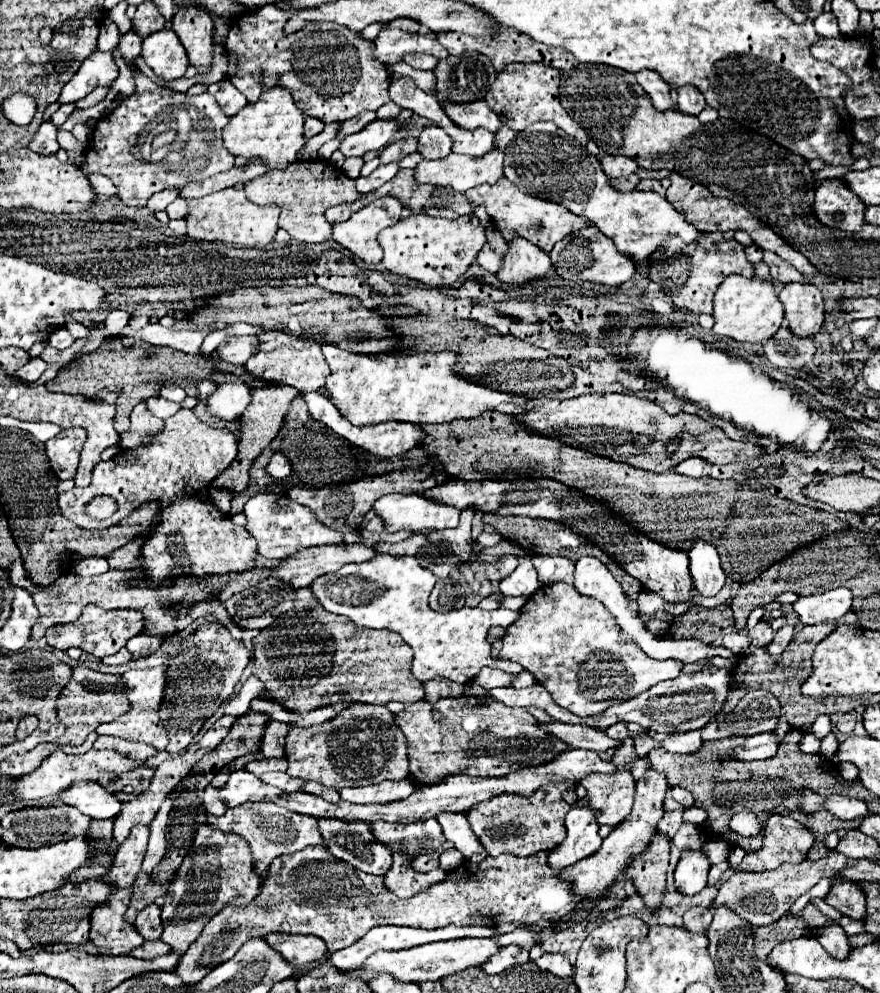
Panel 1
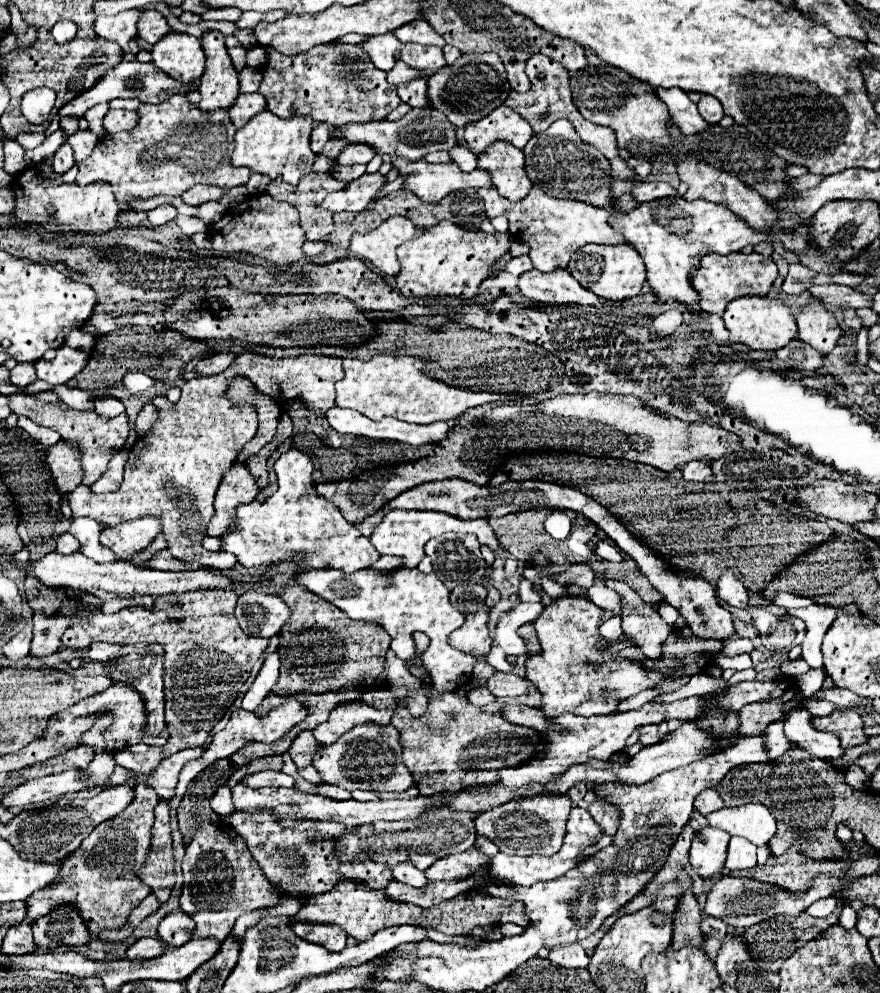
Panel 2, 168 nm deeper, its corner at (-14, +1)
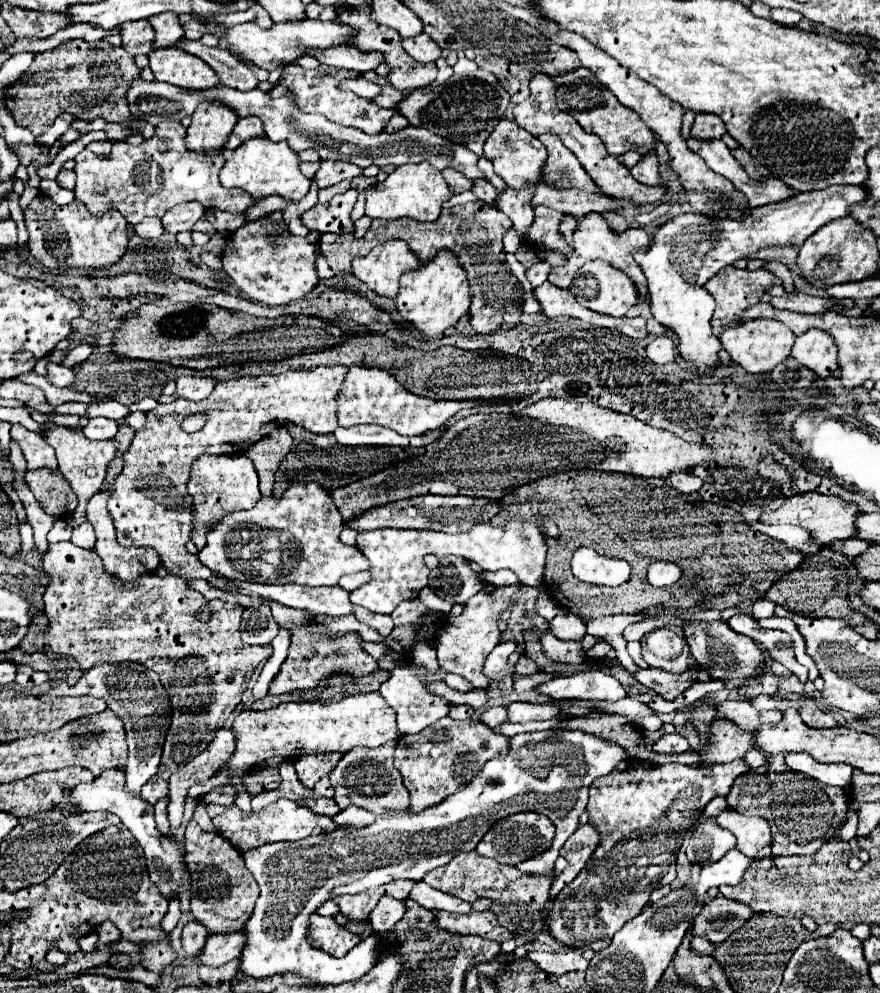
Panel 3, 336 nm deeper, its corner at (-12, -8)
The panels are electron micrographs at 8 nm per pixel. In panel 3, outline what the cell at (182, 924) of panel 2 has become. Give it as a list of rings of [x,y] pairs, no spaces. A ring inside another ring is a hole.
[[[189,921],[185,927],[183,927],[183,933],[181,933],[181,945],[183,945],[183,951],[189,955],[189,957],[195,957],[199,951],[201,951],[201,945],[205,945],[205,937],[209,933],[205,931],[205,927],[197,921]]]

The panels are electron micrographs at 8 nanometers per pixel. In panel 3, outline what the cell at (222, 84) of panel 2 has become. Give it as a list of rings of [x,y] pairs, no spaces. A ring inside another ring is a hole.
[[[203,101],[193,113],[185,145],[187,149],[199,153],[223,149],[235,123],[237,123],[237,113],[231,107],[219,101]]]

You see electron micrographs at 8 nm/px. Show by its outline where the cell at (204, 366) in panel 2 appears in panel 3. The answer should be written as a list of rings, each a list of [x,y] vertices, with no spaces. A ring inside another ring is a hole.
[[[179,377],[175,393],[177,393],[177,397],[183,397],[183,399],[201,401],[207,395],[211,395],[215,385],[217,385],[217,381],[211,377]]]

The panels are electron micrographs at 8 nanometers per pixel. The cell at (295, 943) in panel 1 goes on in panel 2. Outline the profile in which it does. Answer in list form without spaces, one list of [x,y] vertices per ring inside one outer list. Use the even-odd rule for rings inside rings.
[[[295,922],[293,930],[299,938],[309,940],[313,944],[321,944],[331,952],[339,952],[347,944],[347,934],[343,928],[335,924],[307,924],[307,922]]]

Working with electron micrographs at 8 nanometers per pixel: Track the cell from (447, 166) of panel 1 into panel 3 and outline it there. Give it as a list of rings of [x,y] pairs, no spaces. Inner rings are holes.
[[[409,163],[397,167],[383,183],[367,195],[365,215],[373,219],[399,219],[413,217],[419,221],[435,221],[441,213],[441,205],[453,197],[453,189],[445,183],[439,169],[433,169],[429,163]]]

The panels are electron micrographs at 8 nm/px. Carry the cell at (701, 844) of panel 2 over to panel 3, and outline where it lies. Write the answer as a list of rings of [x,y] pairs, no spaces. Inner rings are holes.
[[[707,819],[695,827],[687,845],[687,857],[697,865],[709,865],[719,861],[733,847],[733,835],[721,829],[715,819]]]

